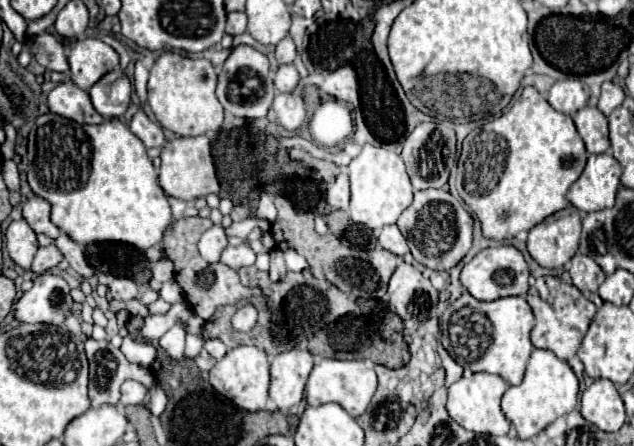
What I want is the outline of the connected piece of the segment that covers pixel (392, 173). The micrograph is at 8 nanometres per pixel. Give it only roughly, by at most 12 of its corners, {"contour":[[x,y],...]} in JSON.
{"contour":[[366,144],[350,162],[350,218],[378,230],[412,204],[400,154]]}

